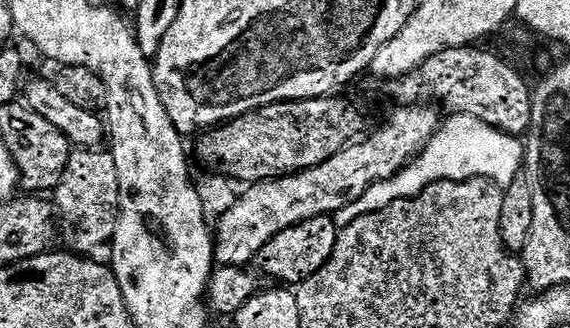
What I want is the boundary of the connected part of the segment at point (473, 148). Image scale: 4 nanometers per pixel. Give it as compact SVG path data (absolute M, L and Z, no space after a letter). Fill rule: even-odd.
M463 116L458 121L447 121L444 121L435 131L429 143L431 159L420 157L418 161L408 165L394 178L384 181L380 185L383 186L380 190L377 190L378 188L364 190L362 194L354 200L348 201L347 205L334 215L333 221L336 222L334 225L342 228L348 222L360 218L362 214L385 208L394 198L410 198L412 194L419 193L423 187L428 186L431 182L486 178L496 184L510 184L521 174L523 146L519 143L518 137L501 130L494 130L489 124L476 118Z

